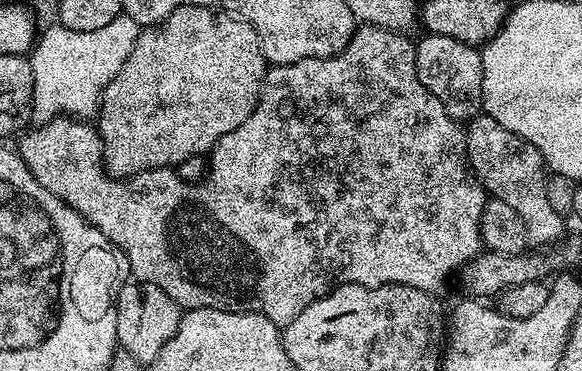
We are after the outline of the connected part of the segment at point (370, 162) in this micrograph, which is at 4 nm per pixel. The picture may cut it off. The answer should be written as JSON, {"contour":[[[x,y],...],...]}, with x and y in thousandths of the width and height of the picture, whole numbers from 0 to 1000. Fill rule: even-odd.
{"contour":[[[624,65],[610,73],[608,94],[601,100],[598,124],[589,140],[577,143],[576,151],[565,151],[564,156],[515,156],[515,167],[473,173],[459,181],[457,208],[450,224],[450,251],[443,256],[443,272],[433,296],[433,307],[418,334],[405,340],[405,350],[399,350],[375,375],[375,385],[368,391],[357,420],[357,472],[344,496],[316,491],[316,480],[309,480],[299,453],[275,453],[275,469],[268,469],[268,453],[263,453],[253,464],[242,464],[232,474],[215,480],[191,474],[175,437],[175,377],[168,369],[167,342],[160,332],[143,329],[139,321],[117,313],[100,313],[93,323],[81,323],[58,340],[65,345],[53,342],[50,350],[40,353],[29,369],[29,377],[33,377],[31,388],[27,385],[27,407],[52,453],[52,466],[58,472],[62,491],[69,491],[69,501],[76,501],[76,512],[82,512],[82,523],[89,523],[100,539],[108,539],[119,561],[137,574],[160,615],[168,615],[172,631],[179,631],[182,647],[189,650],[198,668],[203,668],[216,687],[216,717],[222,741],[230,741],[225,747],[232,757],[259,765],[275,782],[282,782],[282,792],[289,792],[289,803],[302,811],[308,830],[314,836],[369,830],[387,841],[438,841],[440,846],[454,846],[454,857],[460,857],[469,873],[490,879],[502,868],[502,857],[509,857],[509,846],[515,846],[515,836],[522,836],[531,819],[543,814],[553,798],[562,798],[569,782],[581,776],[586,765],[624,765],[634,776],[649,776],[655,765],[692,765],[694,771],[708,771],[715,782],[753,792],[753,784],[765,771],[766,752],[778,733],[782,741],[806,701],[813,701],[823,679],[830,677],[832,660],[828,633],[825,631],[825,588],[838,536],[838,520],[830,507],[828,493],[823,491],[821,474],[808,453],[808,429],[801,423],[801,358],[796,337],[789,326],[778,323],[770,307],[770,296],[763,296],[763,286],[756,286],[756,264],[749,264],[749,253],[742,253],[742,243],[735,243],[735,232],[729,232],[729,221],[722,221],[718,191],[715,189],[715,119],[710,105],[706,111],[704,105],[703,94],[687,86],[660,81],[653,70],[639,70],[637,65]]]}

